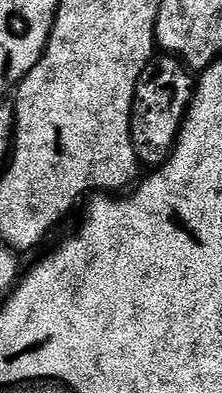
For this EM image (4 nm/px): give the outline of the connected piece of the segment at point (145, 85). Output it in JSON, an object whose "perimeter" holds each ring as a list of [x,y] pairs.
{"perimeter":[[[168,55],[154,56],[149,66],[139,75],[135,99],[131,107],[131,139],[138,162],[145,167],[161,165],[171,155],[177,133],[185,121],[189,104],[193,102],[195,77],[182,61]]]}

